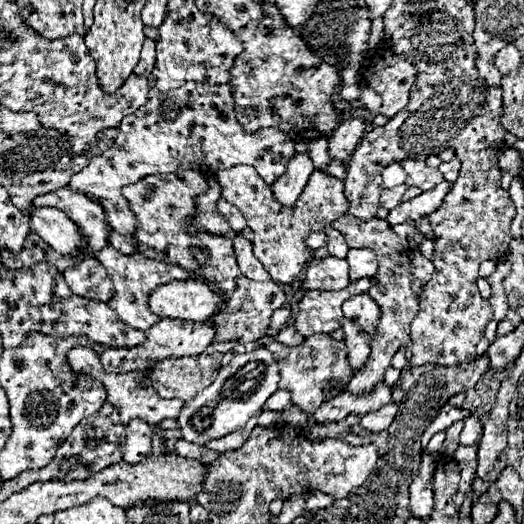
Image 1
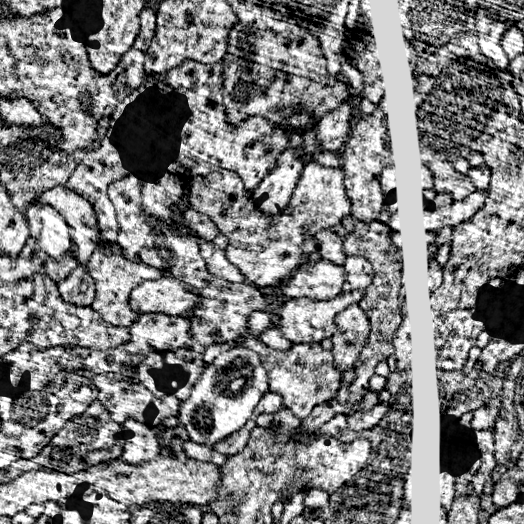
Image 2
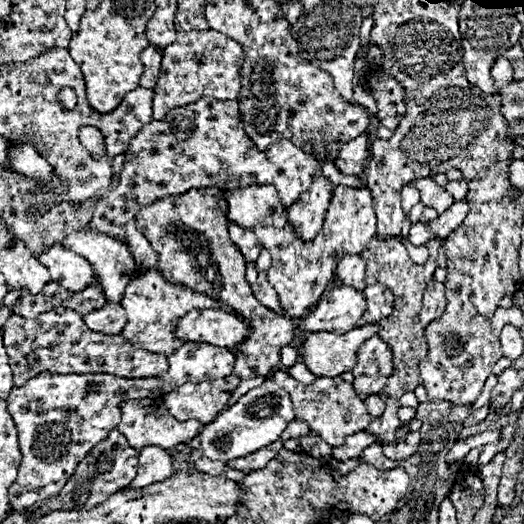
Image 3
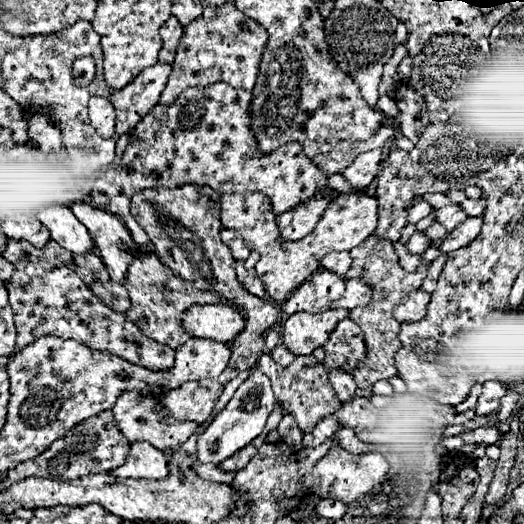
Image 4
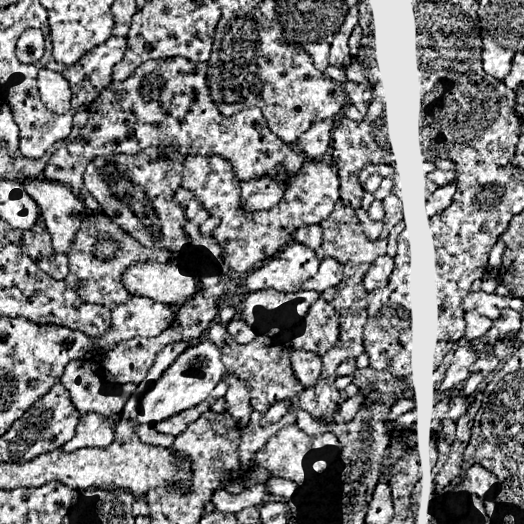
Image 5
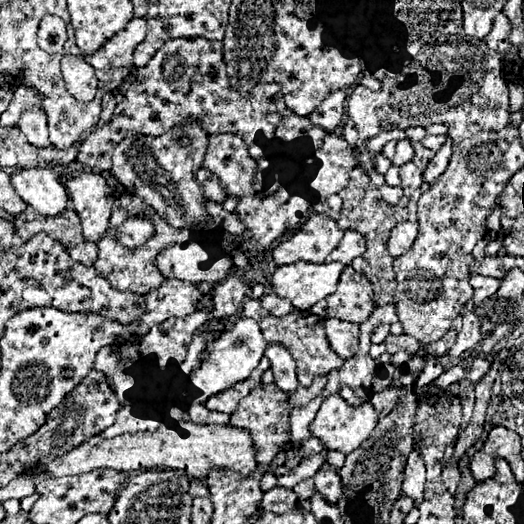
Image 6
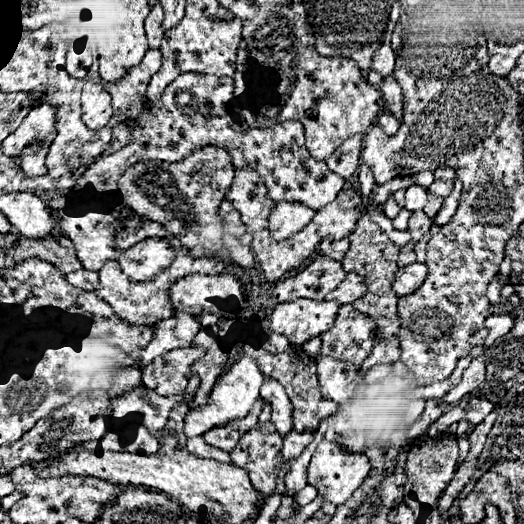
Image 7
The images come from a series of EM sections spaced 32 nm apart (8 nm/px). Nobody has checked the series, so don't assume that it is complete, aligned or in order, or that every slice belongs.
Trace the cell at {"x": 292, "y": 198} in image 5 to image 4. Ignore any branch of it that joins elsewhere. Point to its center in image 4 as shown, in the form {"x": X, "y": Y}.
{"x": 285, "y": 267}

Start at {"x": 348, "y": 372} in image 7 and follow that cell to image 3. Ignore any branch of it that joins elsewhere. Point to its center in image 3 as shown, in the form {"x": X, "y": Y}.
{"x": 376, "y": 405}

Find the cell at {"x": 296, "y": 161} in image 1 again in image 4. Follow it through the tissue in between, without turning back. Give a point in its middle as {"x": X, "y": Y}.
{"x": 299, "y": 223}

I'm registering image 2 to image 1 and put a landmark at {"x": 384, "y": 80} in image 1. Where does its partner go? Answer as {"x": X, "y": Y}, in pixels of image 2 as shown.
{"x": 364, "y": 60}

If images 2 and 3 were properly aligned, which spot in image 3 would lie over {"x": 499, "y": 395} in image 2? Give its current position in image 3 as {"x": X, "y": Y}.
{"x": 511, "y": 428}

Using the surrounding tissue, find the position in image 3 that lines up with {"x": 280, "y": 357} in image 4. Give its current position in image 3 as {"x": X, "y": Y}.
{"x": 298, "y": 374}

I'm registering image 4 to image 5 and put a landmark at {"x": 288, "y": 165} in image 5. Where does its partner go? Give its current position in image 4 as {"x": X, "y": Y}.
{"x": 325, "y": 198}

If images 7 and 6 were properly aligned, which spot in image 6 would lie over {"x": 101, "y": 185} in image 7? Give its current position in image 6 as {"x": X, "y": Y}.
{"x": 99, "y": 158}

